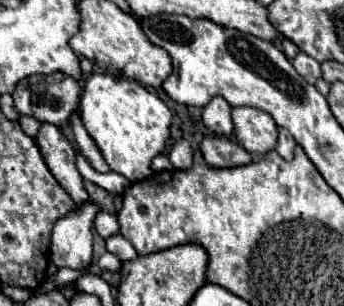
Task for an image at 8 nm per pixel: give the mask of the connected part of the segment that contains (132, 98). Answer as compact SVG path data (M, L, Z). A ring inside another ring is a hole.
M92 74L80 100L82 122L100 148L108 166L130 182L150 178L152 158L162 154L170 138L172 112L152 92L138 82L116 78L114 74Z

